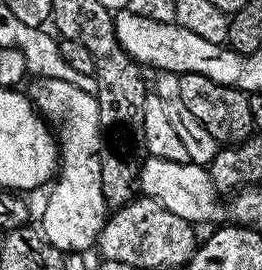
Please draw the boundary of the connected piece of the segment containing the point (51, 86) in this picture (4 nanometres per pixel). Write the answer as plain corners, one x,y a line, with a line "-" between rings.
43,76
37,77
30,92
35,109
43,117
62,116
62,125
56,128
56,140
60,145
60,179
49,189
50,197
42,212
40,231
46,241
63,254
93,249
108,215
102,193
104,133
100,126
98,97
80,90
80,86
72,86
72,82

